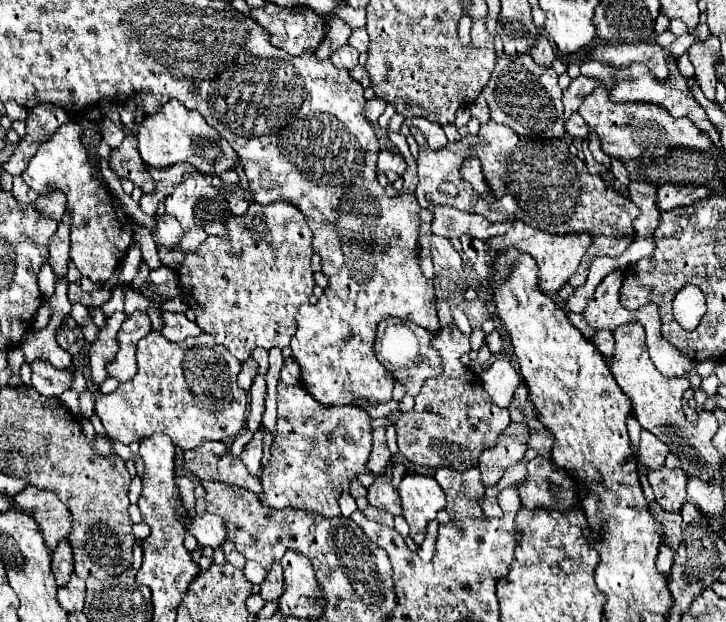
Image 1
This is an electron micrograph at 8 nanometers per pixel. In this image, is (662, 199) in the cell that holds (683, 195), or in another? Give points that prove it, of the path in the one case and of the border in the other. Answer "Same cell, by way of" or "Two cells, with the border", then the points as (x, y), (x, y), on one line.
Same cell, by way of (664, 201)

